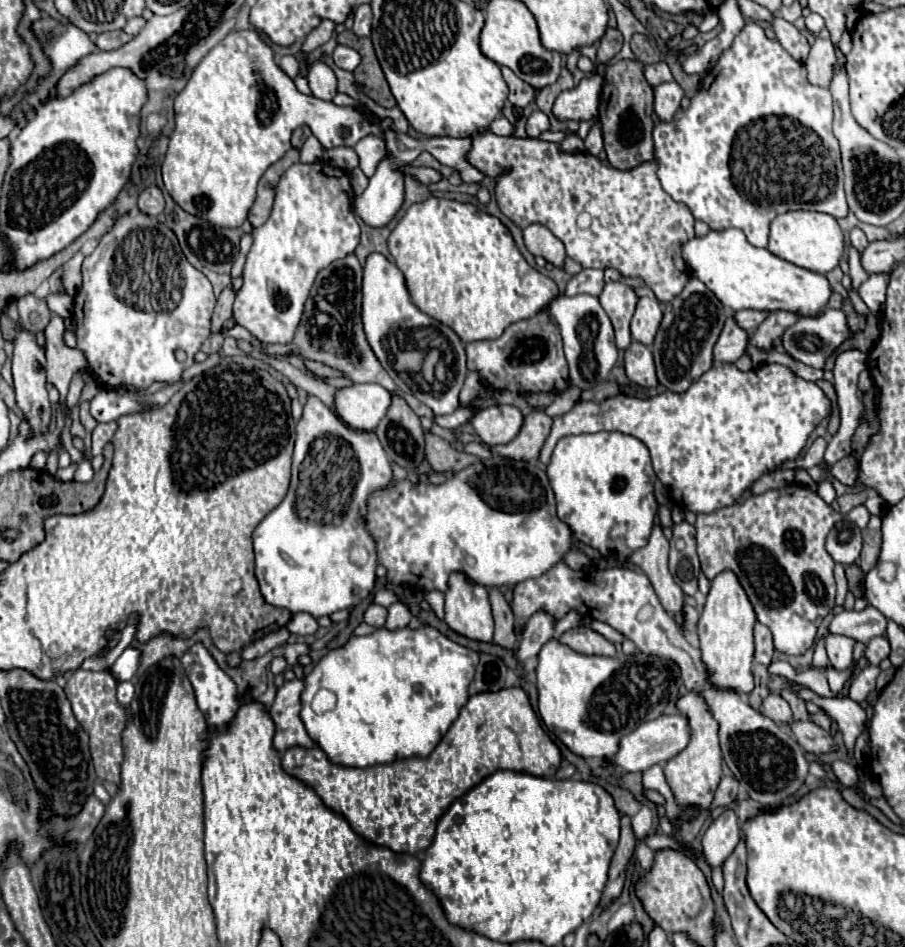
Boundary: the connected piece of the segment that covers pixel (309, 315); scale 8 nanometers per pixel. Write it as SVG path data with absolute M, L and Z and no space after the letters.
M355 254L339 258L337 262L331 262L325 270L319 270L317 280L311 288L311 294L305 302L305 312L297 328L295 340L286 345L261 342L261 349L273 356L281 356L287 352L299 352L305 358L329 364L331 368L345 372L345 378L353 382L381 384L391 394L405 398L405 402L417 416L433 418L433 412L425 404L417 402L417 398L413 398L411 394L401 394L401 390L397 390L397 384L389 378L389 374L377 362L373 350L369 348L365 340L365 332L363 332L363 322L361 322L361 278L363 278L363 268Z

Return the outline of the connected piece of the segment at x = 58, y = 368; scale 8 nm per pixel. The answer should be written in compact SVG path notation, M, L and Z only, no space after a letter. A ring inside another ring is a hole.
M53 316L49 326L45 328L45 352L47 352L47 380L55 386L60 394L59 403L64 413L69 416L66 405L67 388L77 370L87 368L85 354L77 348L69 348L63 342L63 318Z

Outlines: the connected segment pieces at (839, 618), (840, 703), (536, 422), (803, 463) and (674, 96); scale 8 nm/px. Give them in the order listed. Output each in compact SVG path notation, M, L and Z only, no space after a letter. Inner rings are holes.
M867 604L865 610L843 610L835 614L831 620L829 632L833 634L845 634L857 642L869 642L875 636L883 636L887 626L887 618L873 606Z
M795 684L795 690L797 690L797 696L801 700L815 702L823 712L827 712L839 724L839 730L843 732L849 756L853 756L855 738L865 730L865 724L867 724L865 710L857 702L853 702L849 696L845 696L845 698L839 698L839 696L823 698L823 696L815 694L813 690L809 690L805 686L797 686L797 684Z
M531 412L529 416L525 416L521 432L509 444L495 446L491 450L495 454L513 460L535 460L539 458L541 446L545 444L549 430L551 430L551 418L547 418L543 412Z
M817 438L815 444L811 444L807 456L803 460L793 460L793 462L787 462L783 464L783 468L811 468L811 466L817 466L821 460L823 460L823 454L825 454L825 448L827 448L827 440L825 438Z
M663 82L653 90L655 90L655 114L659 116L659 120L671 122L683 98L681 86L677 82Z

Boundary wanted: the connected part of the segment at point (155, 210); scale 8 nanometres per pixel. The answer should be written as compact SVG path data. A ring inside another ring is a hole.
M147 186L139 196L139 210L149 216L159 216L165 210L163 194L157 186Z

